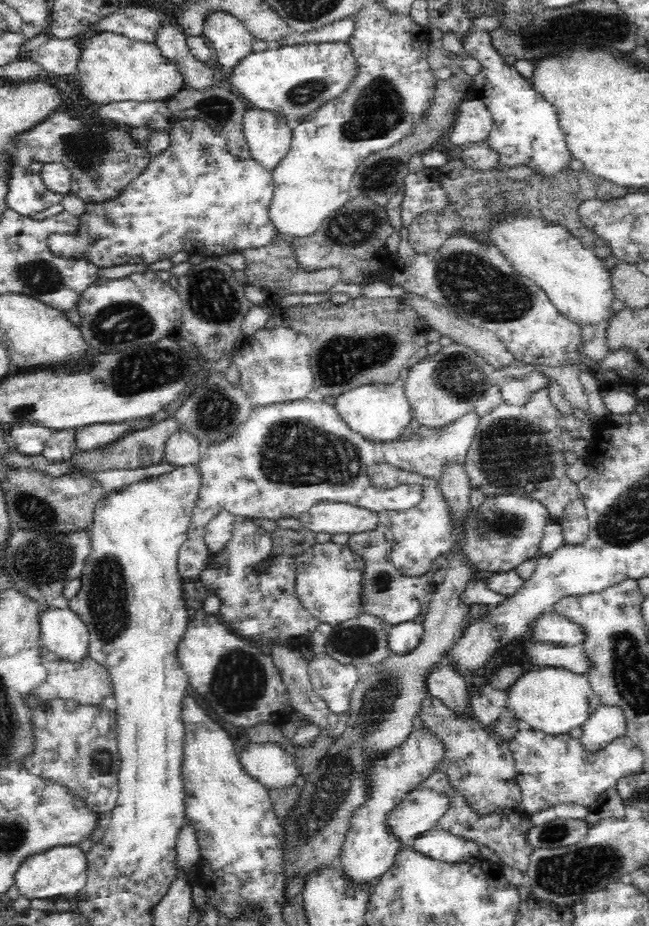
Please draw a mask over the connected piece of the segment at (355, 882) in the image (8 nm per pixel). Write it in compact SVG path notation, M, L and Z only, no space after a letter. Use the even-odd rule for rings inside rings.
M420 717L414 720L414 730L408 740L394 752L390 752L384 760L378 761L370 770L373 774L373 788L370 798L364 806L357 810L353 819L352 829L346 834L346 840L339 856L339 866L346 881L354 887L374 885L394 865L401 842L389 833L385 823L385 814L398 804L412 791L411 788L423 778L426 778L432 769L435 769L443 748L439 741L422 726Z

